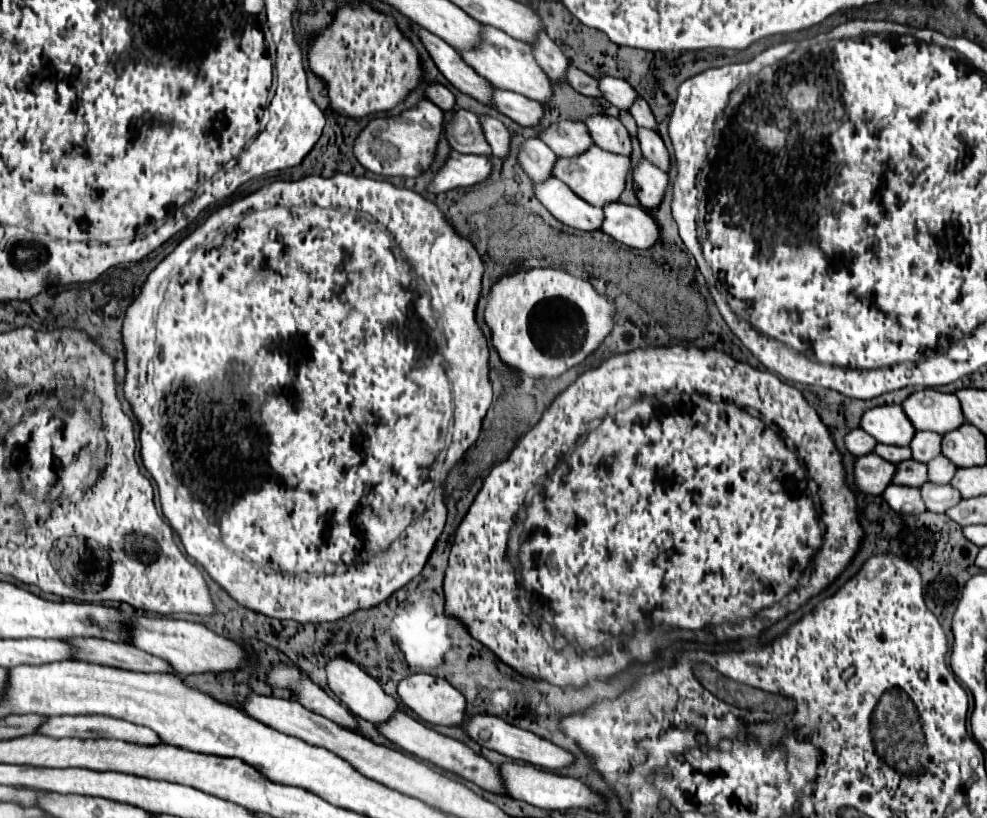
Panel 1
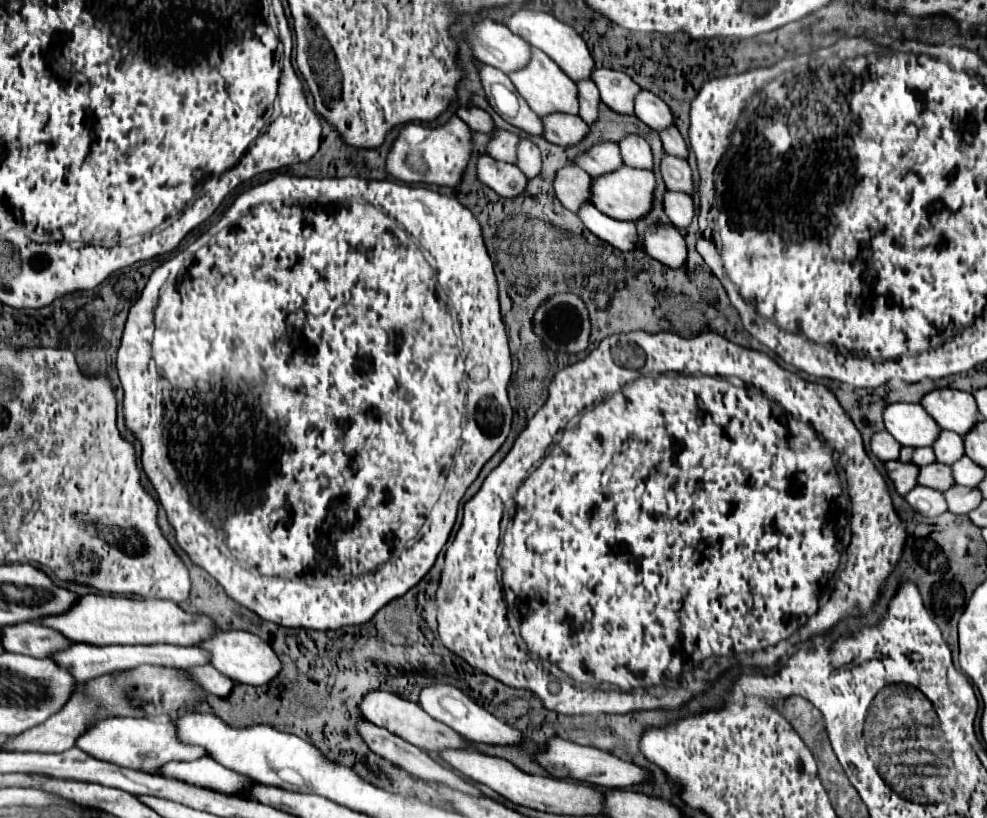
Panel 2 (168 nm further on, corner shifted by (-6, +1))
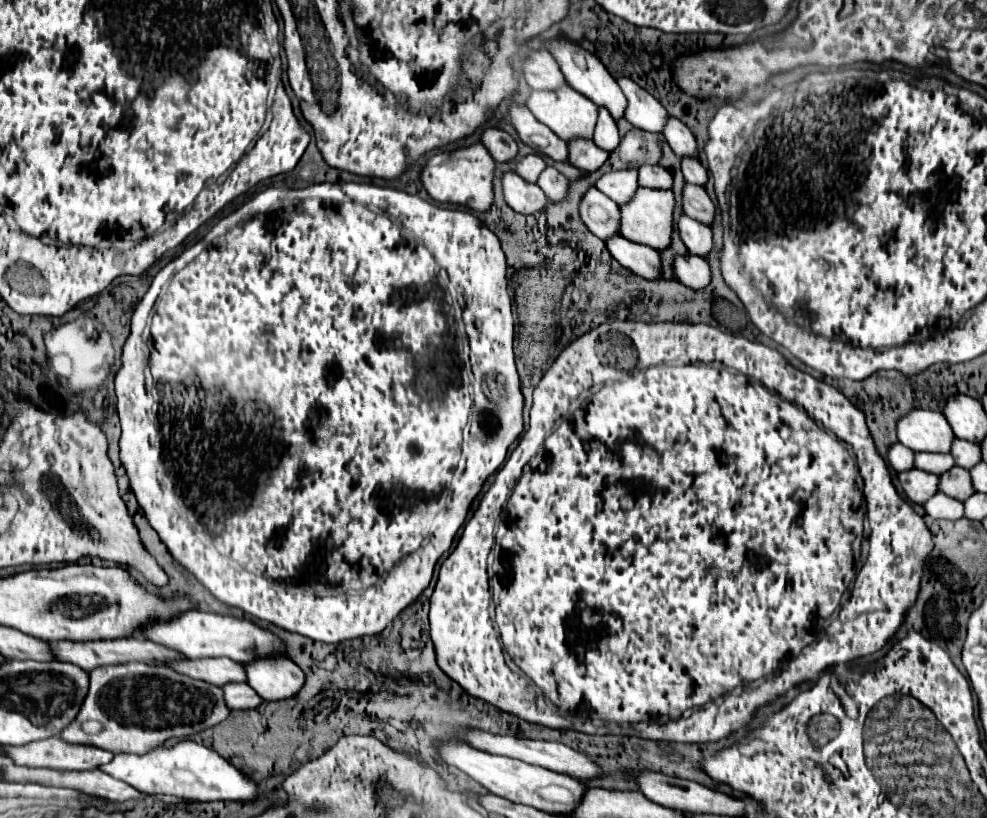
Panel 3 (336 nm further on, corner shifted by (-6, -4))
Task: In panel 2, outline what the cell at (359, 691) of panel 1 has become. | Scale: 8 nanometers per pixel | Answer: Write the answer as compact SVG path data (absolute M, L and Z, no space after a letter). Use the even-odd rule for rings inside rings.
M372 691L362 699L362 713L366 719L370 719L370 723L388 729L390 733L402 737L404 741L412 743L414 747L420 747L422 751L428 753L440 753L444 749L470 749L472 745L468 743L468 739L464 739L460 733L452 731L450 727L442 725L440 721L432 719L418 703L406 701L394 693L388 691Z

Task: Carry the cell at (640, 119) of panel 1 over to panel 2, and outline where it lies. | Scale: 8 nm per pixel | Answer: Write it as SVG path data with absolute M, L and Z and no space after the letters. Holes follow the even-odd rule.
M668 127L668 129L660 131L660 137L662 137L666 153L670 153L674 157L680 157L680 159L688 157L688 147L686 147L686 143L684 143L684 139L678 133L676 127Z

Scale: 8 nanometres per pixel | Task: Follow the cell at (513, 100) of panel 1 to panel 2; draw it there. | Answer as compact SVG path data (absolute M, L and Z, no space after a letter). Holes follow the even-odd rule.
M554 113L542 117L542 121L544 121L544 139L562 147L578 145L590 131L590 127L576 115Z

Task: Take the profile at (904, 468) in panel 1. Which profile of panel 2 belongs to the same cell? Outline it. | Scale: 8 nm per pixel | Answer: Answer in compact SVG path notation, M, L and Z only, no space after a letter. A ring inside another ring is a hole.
M930 463L926 467L920 467L918 483L924 487L932 487L936 491L948 491L950 487L956 485L950 465L944 465L944 463Z

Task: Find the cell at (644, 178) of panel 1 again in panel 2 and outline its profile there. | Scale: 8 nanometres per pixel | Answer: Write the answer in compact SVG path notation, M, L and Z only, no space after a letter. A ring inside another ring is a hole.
M666 191L664 195L664 211L674 227L686 229L694 217L694 201L684 193Z

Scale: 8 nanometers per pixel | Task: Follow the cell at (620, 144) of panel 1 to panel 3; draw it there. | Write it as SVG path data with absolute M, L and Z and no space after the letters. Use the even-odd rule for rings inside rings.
M640 164L638 166L638 184L646 186L646 188L670 188L672 174L662 166Z

